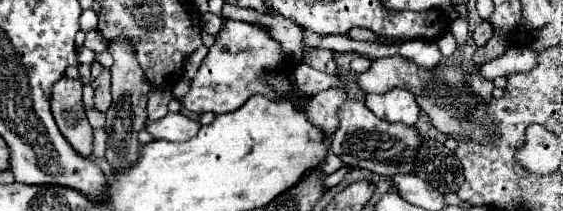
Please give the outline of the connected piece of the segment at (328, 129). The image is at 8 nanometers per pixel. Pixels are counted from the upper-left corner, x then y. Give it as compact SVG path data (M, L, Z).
M330 87L326 91L320 91L312 97L306 99L306 105L304 105L304 111L306 111L306 117L308 121L314 125L314 127L320 127L322 135L328 139L334 135L334 131L338 129L338 107L346 101L346 91L340 89L340 87Z

